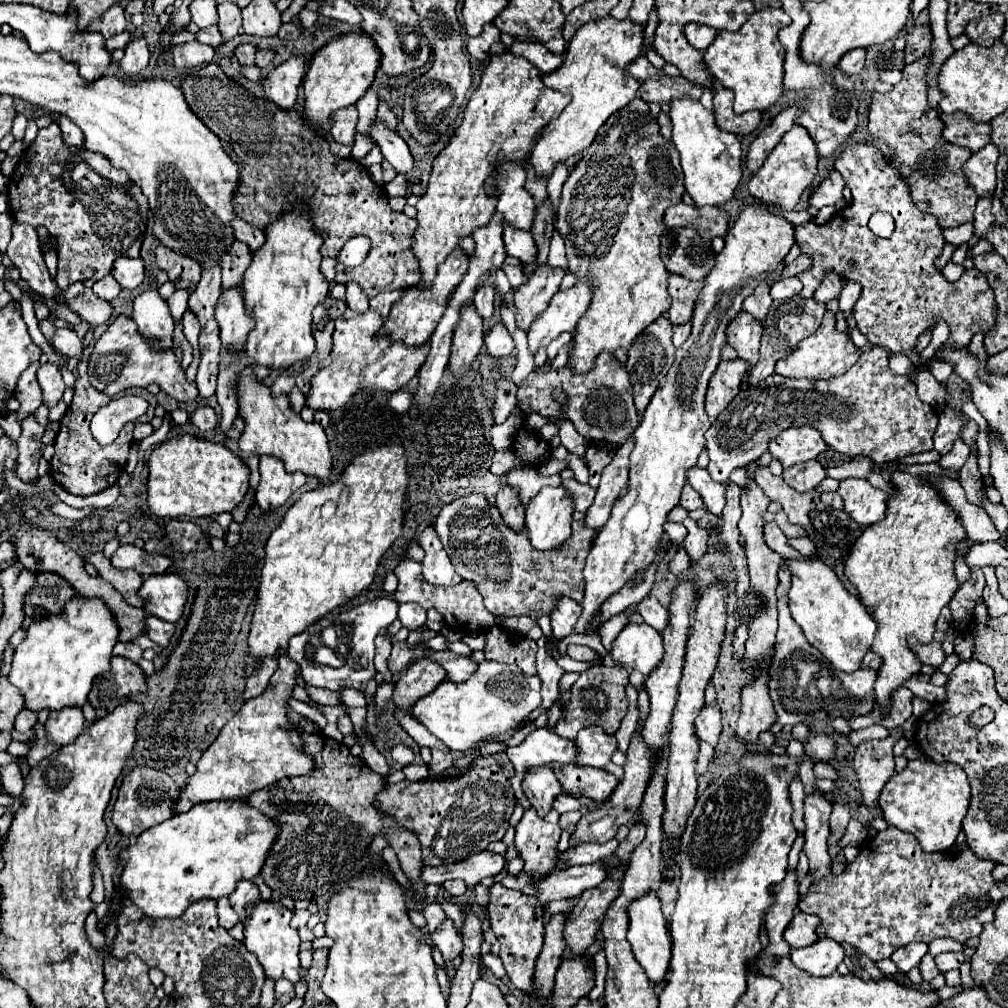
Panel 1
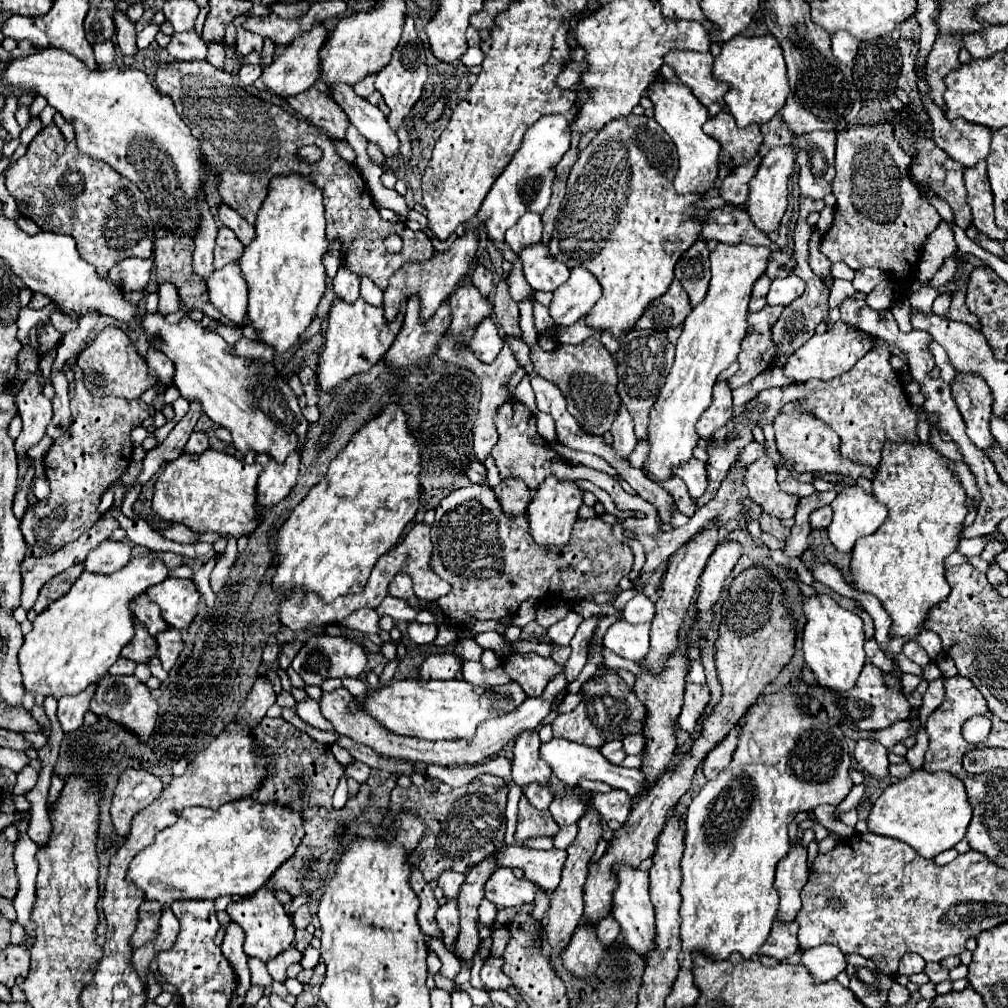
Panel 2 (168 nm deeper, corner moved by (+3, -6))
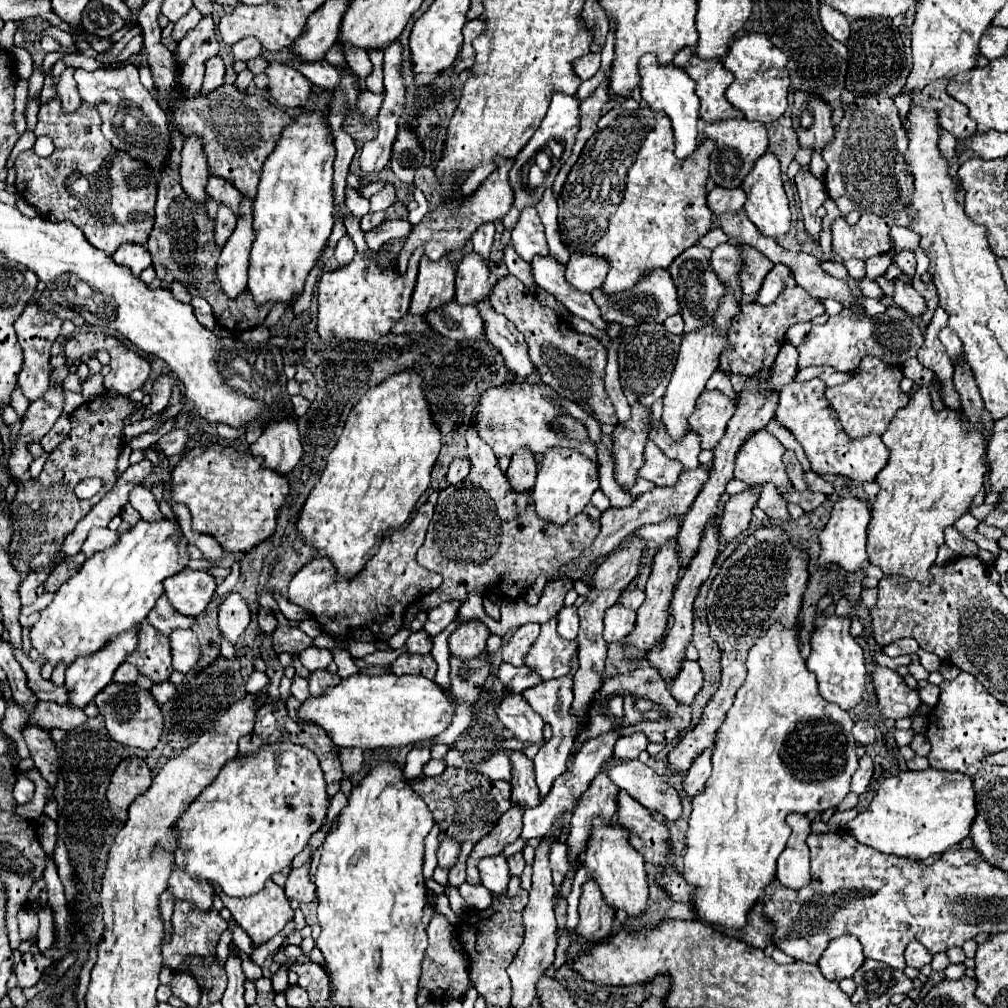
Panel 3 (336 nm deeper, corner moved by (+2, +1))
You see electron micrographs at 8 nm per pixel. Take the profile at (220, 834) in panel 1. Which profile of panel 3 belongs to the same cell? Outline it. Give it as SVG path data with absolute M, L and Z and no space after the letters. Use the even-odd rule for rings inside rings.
M276 742L256 754L238 756L220 770L214 782L176 820L174 866L182 866L192 878L206 880L228 896L252 896L264 888L264 882L274 872L290 866L292 858L306 846L326 816L326 802L330 806L322 768L306 746Z

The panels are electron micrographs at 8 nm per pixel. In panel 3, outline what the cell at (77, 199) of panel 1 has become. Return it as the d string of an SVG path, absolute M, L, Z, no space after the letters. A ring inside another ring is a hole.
M54 96L38 112L36 134L46 134L54 142L54 152L48 158L40 158L34 150L18 154L14 160L16 170L16 192L32 204L42 218L50 222L70 220L86 236L86 240L114 254L120 244L136 242L146 246L146 238L154 226L154 204L156 204L156 174L150 172L142 162L132 160L124 152L116 152L100 130L100 114L94 104L82 102L74 114L62 114L60 98ZM102 204L102 212L108 210L108 220L98 218L90 208Z

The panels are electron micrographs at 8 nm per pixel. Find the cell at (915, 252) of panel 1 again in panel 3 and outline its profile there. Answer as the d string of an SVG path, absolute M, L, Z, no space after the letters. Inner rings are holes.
M862 96L856 98L852 108L844 114L836 126L836 136L830 146L822 152L824 162L828 164L826 172L826 190L828 196L838 204L840 218L832 222L832 248L842 260L860 258L868 260L876 254L886 254L892 250L892 226L910 226L910 190L914 190L914 178L910 178L910 166L906 166L906 130L898 118L898 110L888 96ZM848 212L858 212L858 224L850 226L846 222Z

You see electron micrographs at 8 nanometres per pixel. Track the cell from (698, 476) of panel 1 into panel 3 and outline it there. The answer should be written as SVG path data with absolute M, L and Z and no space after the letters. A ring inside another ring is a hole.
M654 418L652 420L652 430L650 430L650 438L656 442L656 446L668 456L674 458L678 462L684 464L686 470L696 470L700 466L698 462L698 454L700 454L700 442L698 442L698 434L694 434L692 430L684 436L682 442L672 442L672 438L668 438L666 430L662 424L656 424Z

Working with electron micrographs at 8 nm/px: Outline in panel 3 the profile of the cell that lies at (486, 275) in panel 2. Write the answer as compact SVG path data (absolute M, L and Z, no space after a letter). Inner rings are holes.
M482 224L482 228L478 230L478 234L472 236L472 246L474 252L484 258L486 262L490 260L490 248L492 248L492 238L494 238L494 224Z

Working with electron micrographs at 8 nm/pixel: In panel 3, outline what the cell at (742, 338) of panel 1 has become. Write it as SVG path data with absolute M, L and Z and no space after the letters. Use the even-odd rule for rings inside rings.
M792 286L786 288L776 302L772 304L744 304L742 306L742 316L738 318L736 326L734 326L734 334L730 334L734 346L730 350L726 350L726 354L722 354L720 360L720 370L726 374L744 374L744 376L754 376L762 370L768 370L774 364L774 358L778 354L778 350L784 344L784 334L792 324L798 322L808 322L820 314L824 314L824 304L818 302L816 298L812 298L806 290L802 290L800 286Z

